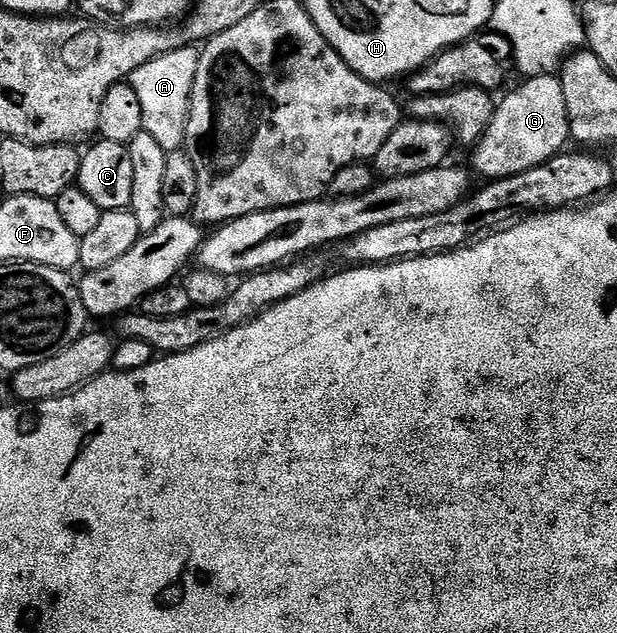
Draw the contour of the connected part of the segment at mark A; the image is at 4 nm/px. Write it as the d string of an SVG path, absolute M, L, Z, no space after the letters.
M187 45L164 53L131 73L129 82L136 89L136 97L140 100L140 109L144 109L143 131L152 133L160 149L165 151L183 150L186 142L186 126L190 112L190 94L196 81L199 48Z

